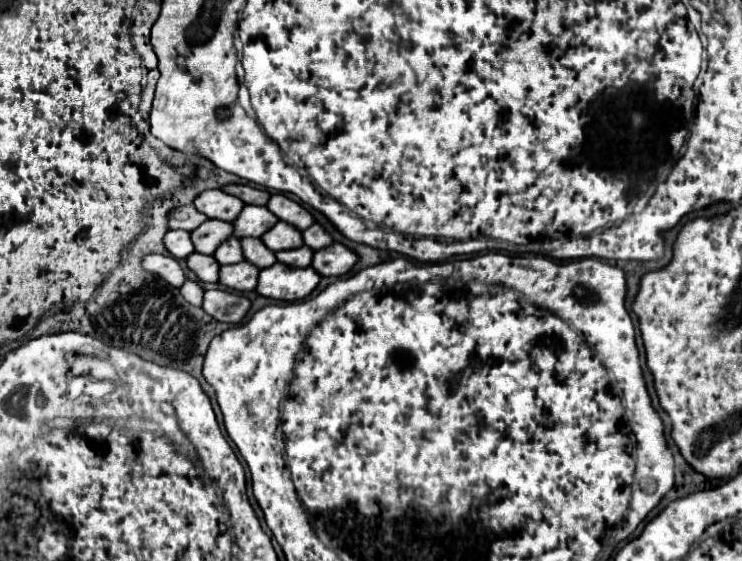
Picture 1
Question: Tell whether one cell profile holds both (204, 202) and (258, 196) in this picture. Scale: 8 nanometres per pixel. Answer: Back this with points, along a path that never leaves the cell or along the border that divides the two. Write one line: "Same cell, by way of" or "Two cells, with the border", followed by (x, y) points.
Two cells, with the border (221, 188), (221, 190), (224, 193), (237, 197), (239, 200), (242, 200), (244, 204)

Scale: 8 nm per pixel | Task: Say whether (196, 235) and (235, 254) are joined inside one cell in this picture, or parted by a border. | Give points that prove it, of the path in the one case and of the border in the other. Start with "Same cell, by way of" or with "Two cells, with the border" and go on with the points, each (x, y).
Two cells, with the border (213, 255), (214, 251), (218, 248), (218, 245), (220, 243), (223, 243), (226, 239), (229, 239), (231, 236)

